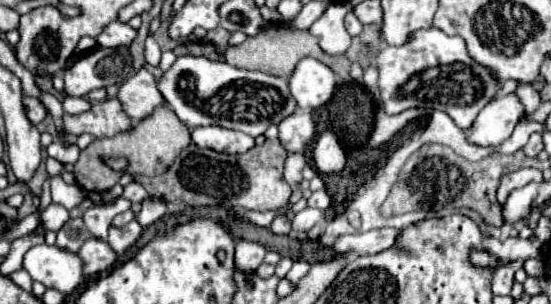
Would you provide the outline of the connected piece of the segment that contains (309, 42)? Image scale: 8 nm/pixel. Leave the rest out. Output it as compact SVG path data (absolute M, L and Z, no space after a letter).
M274 25L274 27L264 27L256 37L248 37L242 45L238 47L228 47L224 53L224 59L228 65L238 67L238 69L250 69L250 71L262 71L268 75L276 77L290 77L292 69L296 69L298 61L302 57L314 57L322 63L326 63L332 71L340 73L344 79L350 77L350 59L346 55L328 55L320 49L318 41L314 35L308 31L292 31L284 25Z

